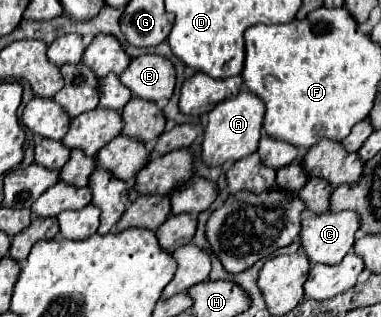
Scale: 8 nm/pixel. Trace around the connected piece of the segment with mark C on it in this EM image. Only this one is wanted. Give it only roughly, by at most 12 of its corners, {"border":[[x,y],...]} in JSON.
{"border":[[352,210],[306,214],[300,250],[310,264],[338,264],[358,226]]}

